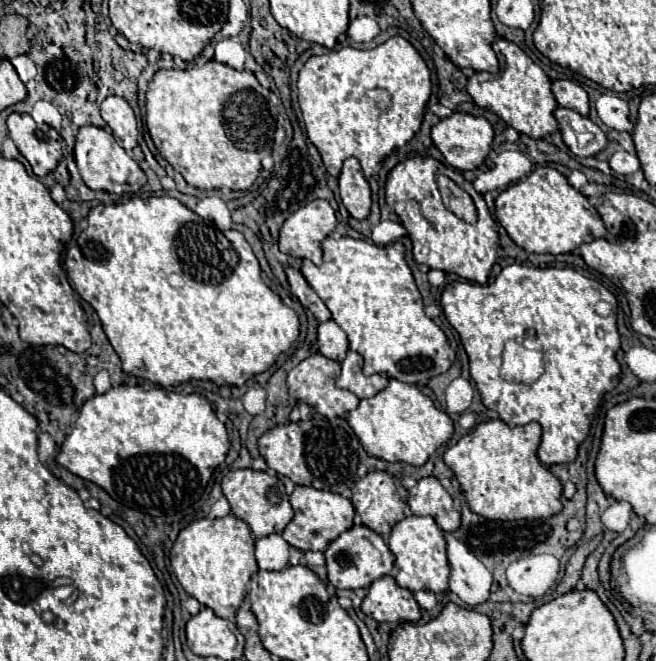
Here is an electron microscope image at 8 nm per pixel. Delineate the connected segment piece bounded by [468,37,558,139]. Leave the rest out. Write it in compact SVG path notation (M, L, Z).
M496 37L496 41L492 43L492 49L498 55L500 71L496 75L474 73L468 79L468 93L472 95L476 105L496 113L518 133L524 133L532 139L542 139L558 131L558 123L554 119L554 109L558 107L558 103L550 91L552 83L548 75L512 41Z

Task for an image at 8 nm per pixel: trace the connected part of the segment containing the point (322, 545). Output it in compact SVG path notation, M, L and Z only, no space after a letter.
M296 485L290 495L290 505L294 509L294 519L282 531L282 537L300 551L326 551L326 547L346 529L352 527L354 505L342 495L320 491L314 487Z

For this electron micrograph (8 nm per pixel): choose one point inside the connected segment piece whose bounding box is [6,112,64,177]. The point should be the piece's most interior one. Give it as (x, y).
(40, 144)

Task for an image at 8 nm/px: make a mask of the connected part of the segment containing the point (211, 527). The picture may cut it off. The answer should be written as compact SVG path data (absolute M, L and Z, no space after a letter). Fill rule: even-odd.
M234 515L212 521L204 517L190 523L178 533L170 549L170 563L184 591L198 599L204 607L210 607L222 619L228 619L238 611L246 597L246 583L250 581L252 573L258 571L252 531L242 519Z

